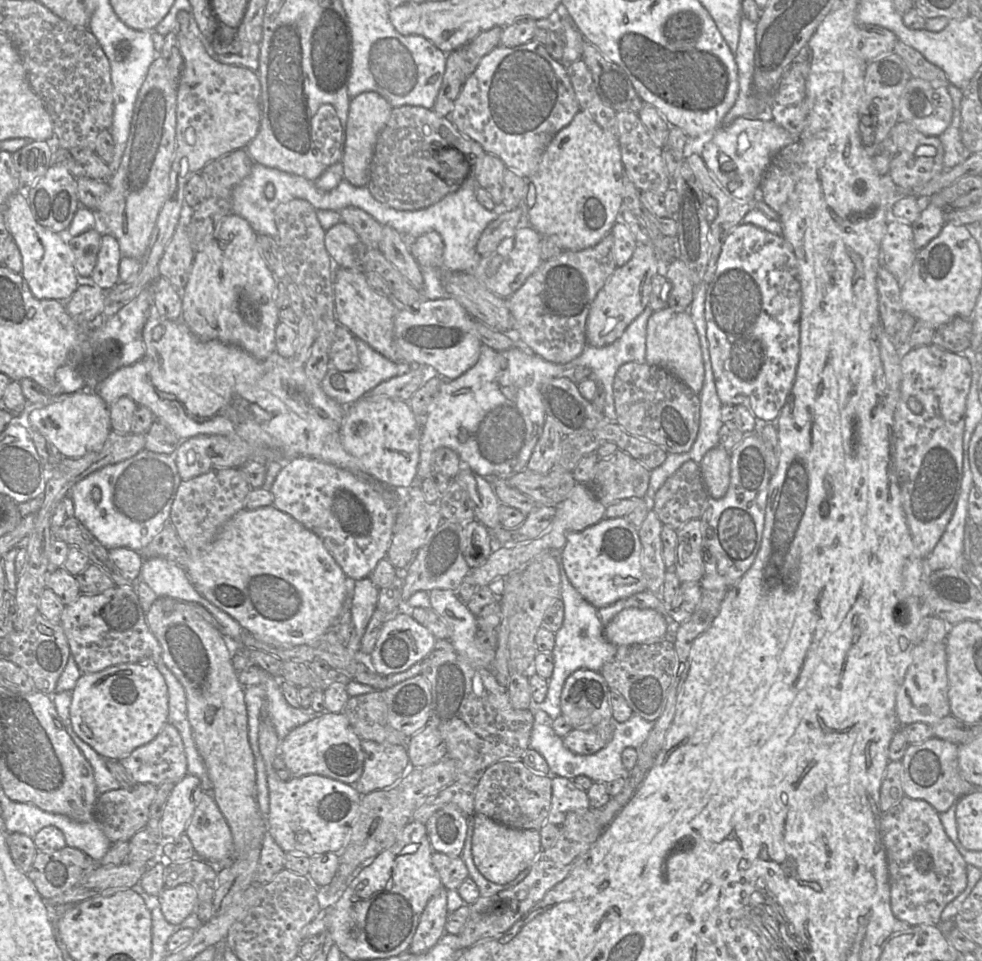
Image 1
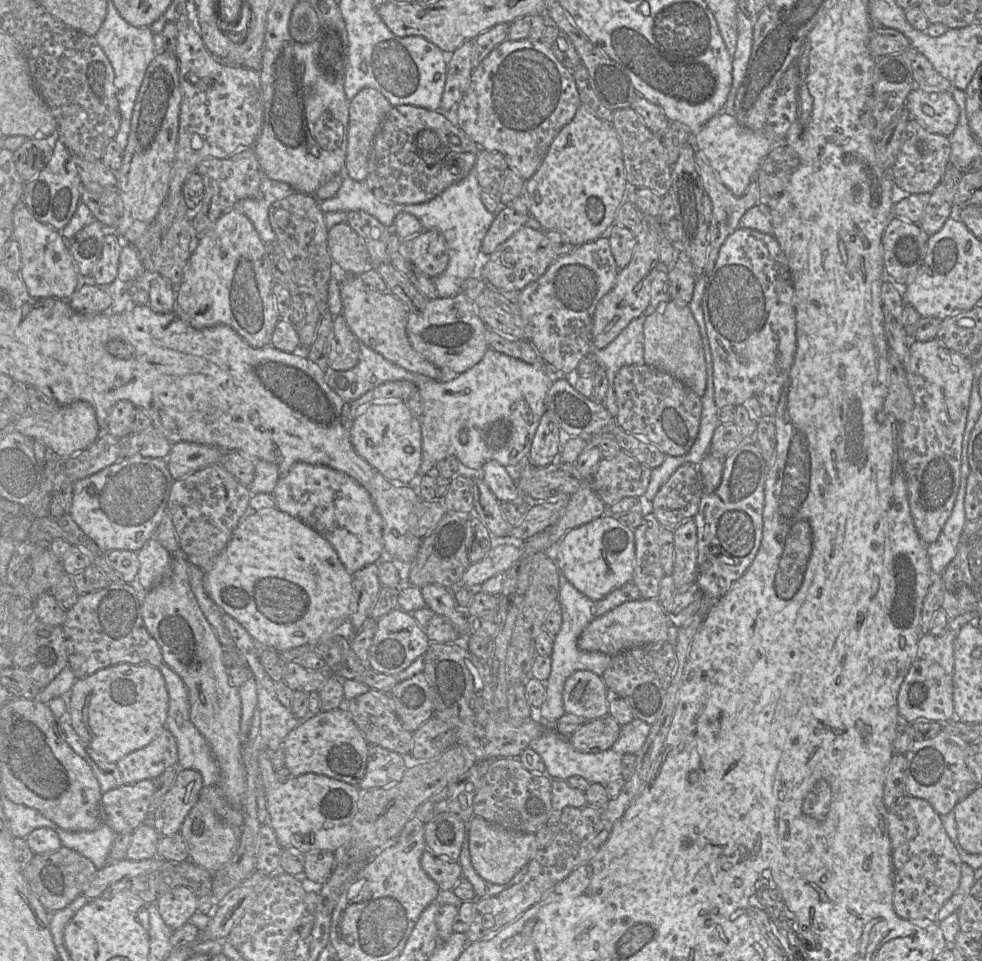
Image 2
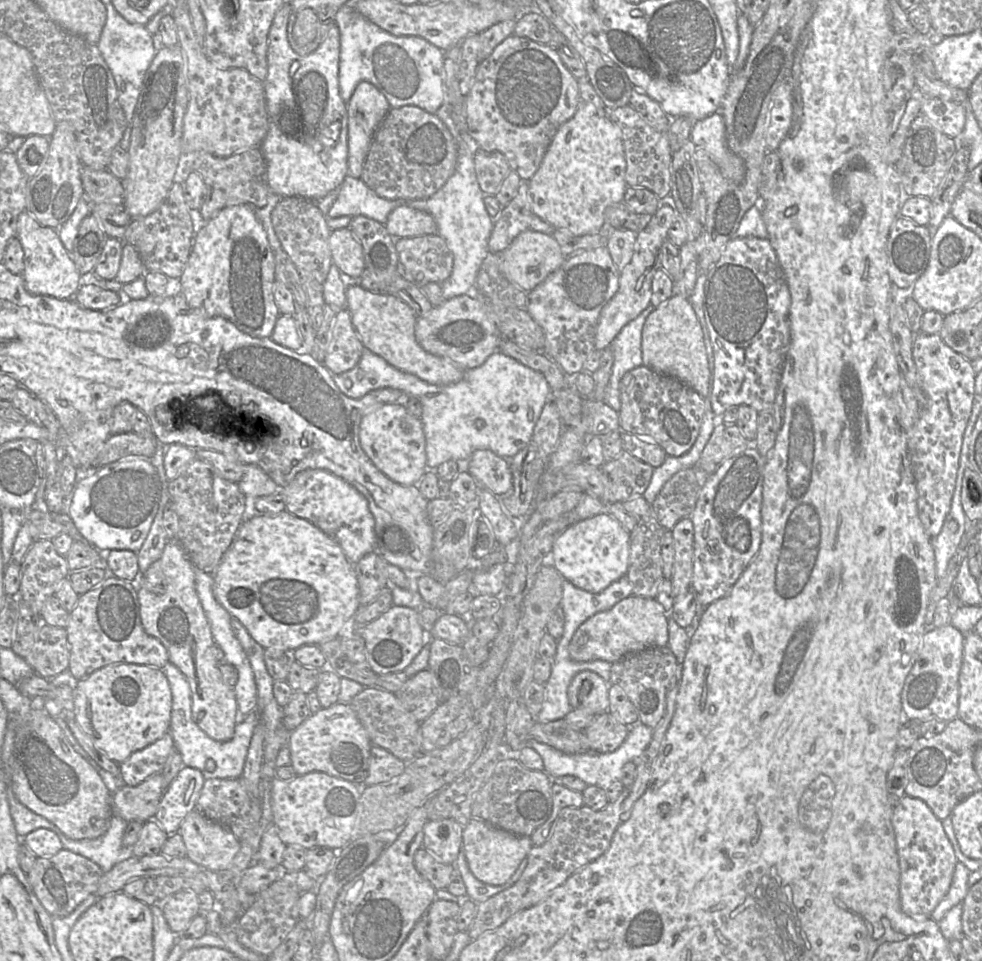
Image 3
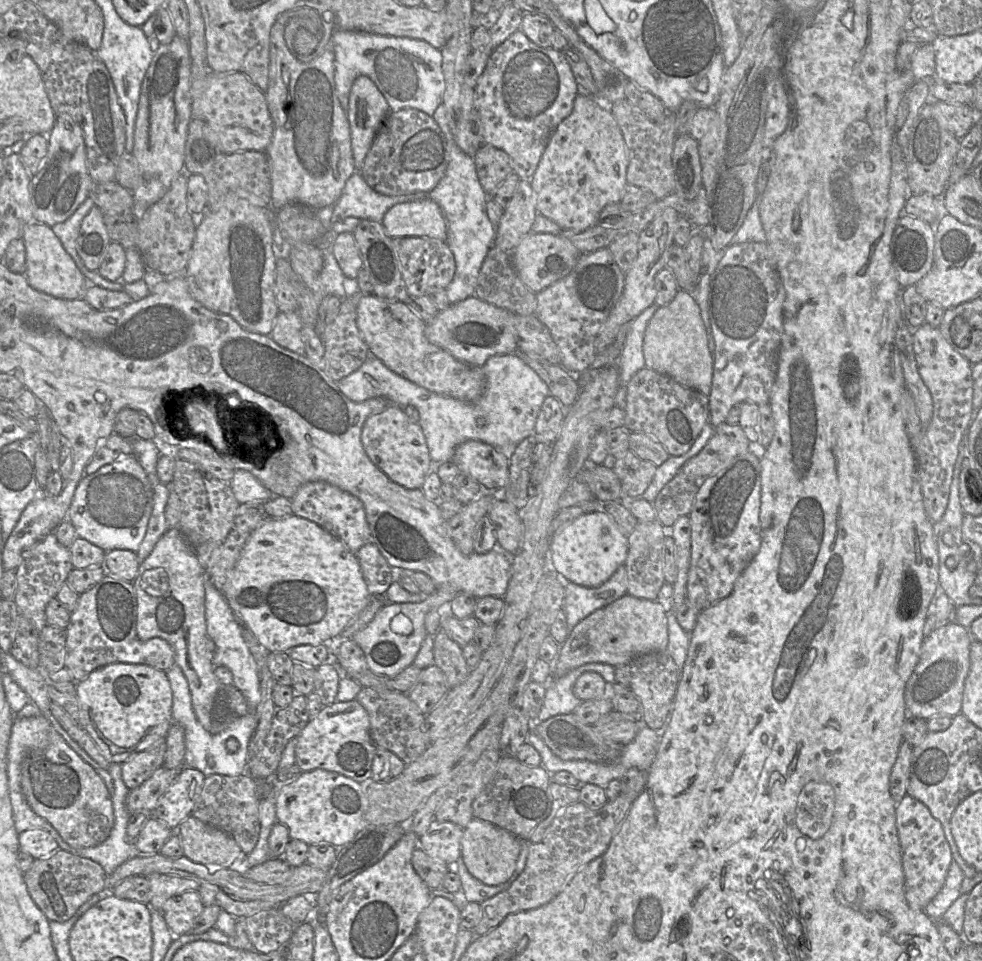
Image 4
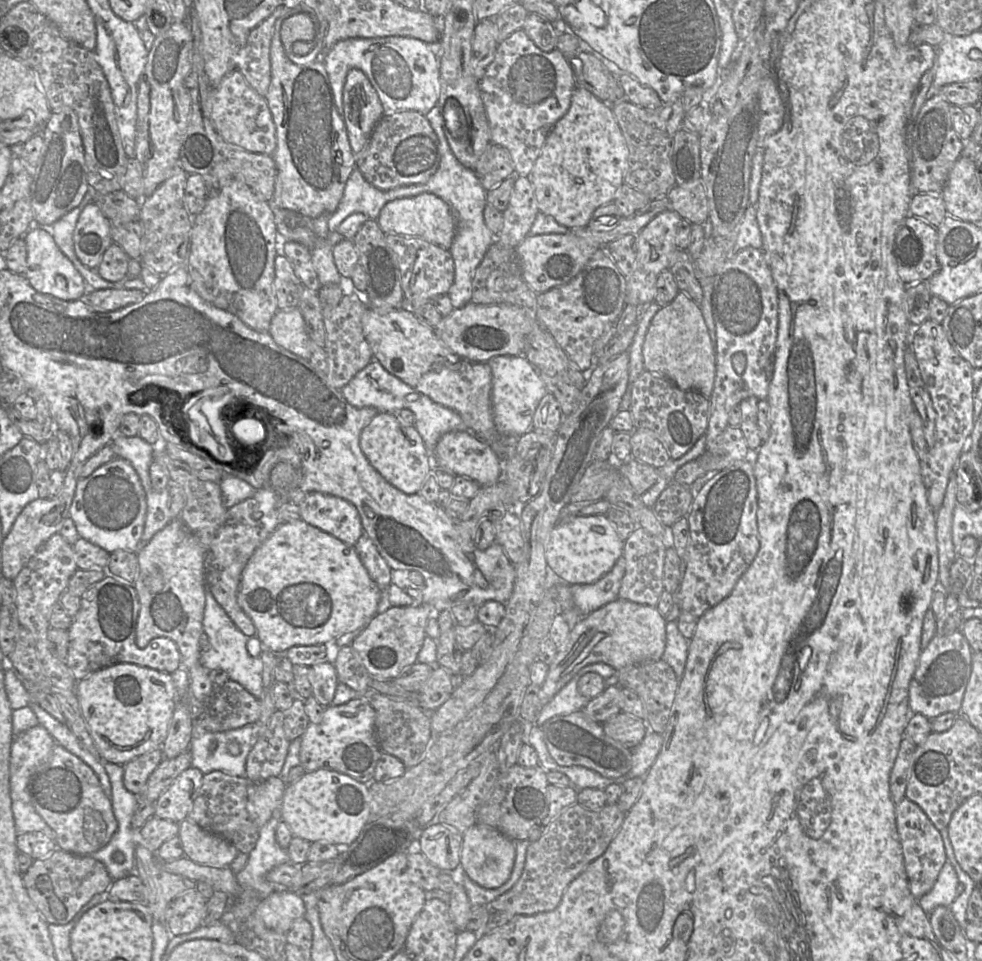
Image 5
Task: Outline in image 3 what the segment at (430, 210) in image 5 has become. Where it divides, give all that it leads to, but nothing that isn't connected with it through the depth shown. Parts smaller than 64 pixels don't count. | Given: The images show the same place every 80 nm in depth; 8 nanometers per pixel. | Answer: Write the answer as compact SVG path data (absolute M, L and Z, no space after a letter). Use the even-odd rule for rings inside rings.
M406 205L392 210L384 226L395 238L437 233L436 222L429 213Z

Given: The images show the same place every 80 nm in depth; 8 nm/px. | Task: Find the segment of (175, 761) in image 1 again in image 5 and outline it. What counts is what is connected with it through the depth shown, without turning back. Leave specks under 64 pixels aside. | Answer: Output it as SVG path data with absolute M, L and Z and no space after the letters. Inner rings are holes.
M158 748L123 765L125 788L135 795L141 795L150 775L164 758L162 748Z

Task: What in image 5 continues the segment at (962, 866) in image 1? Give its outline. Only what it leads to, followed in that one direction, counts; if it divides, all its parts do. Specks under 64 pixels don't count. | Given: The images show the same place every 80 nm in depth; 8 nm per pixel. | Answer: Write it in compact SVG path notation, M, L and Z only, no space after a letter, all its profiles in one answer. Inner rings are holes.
M904 797L895 805L895 818L909 888L912 895L919 900L934 887L939 873L947 861L944 843L940 831L925 812L908 798Z

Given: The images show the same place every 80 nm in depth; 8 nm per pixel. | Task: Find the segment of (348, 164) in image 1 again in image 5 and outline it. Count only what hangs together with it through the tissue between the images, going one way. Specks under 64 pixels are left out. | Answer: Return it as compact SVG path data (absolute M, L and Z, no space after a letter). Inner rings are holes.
M360 69L348 71L343 90L343 118L348 140L355 155L361 154L370 135L384 116L377 92Z

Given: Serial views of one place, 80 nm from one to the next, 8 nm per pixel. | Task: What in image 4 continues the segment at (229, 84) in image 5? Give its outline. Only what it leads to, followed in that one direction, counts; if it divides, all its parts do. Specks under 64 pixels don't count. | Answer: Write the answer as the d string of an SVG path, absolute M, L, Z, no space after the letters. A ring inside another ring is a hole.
M239 71L210 72L205 79L191 79L192 118L202 118L216 136L216 147L226 154L265 151L273 134L265 94Z

